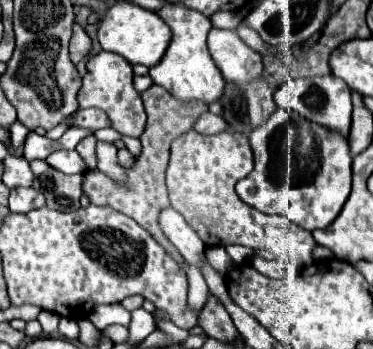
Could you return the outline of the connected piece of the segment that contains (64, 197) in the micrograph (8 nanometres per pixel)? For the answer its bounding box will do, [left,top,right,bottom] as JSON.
[30,159,82,211]

